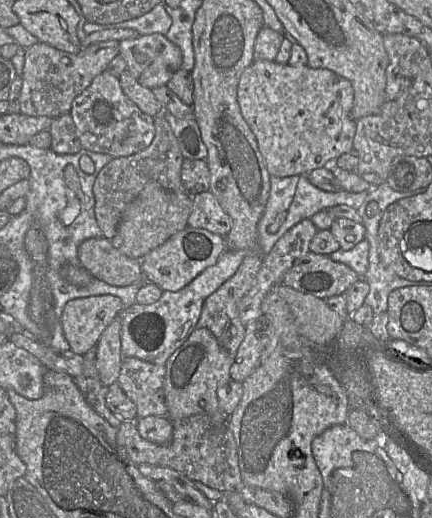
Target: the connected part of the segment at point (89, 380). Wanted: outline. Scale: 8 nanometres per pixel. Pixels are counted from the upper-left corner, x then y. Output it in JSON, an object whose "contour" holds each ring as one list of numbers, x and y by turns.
{"contour":[[96,345,83,355,83,371,74,381,89,405,113,427,119,428,124,420,113,414,106,404,108,387,99,377,96,368]]}

